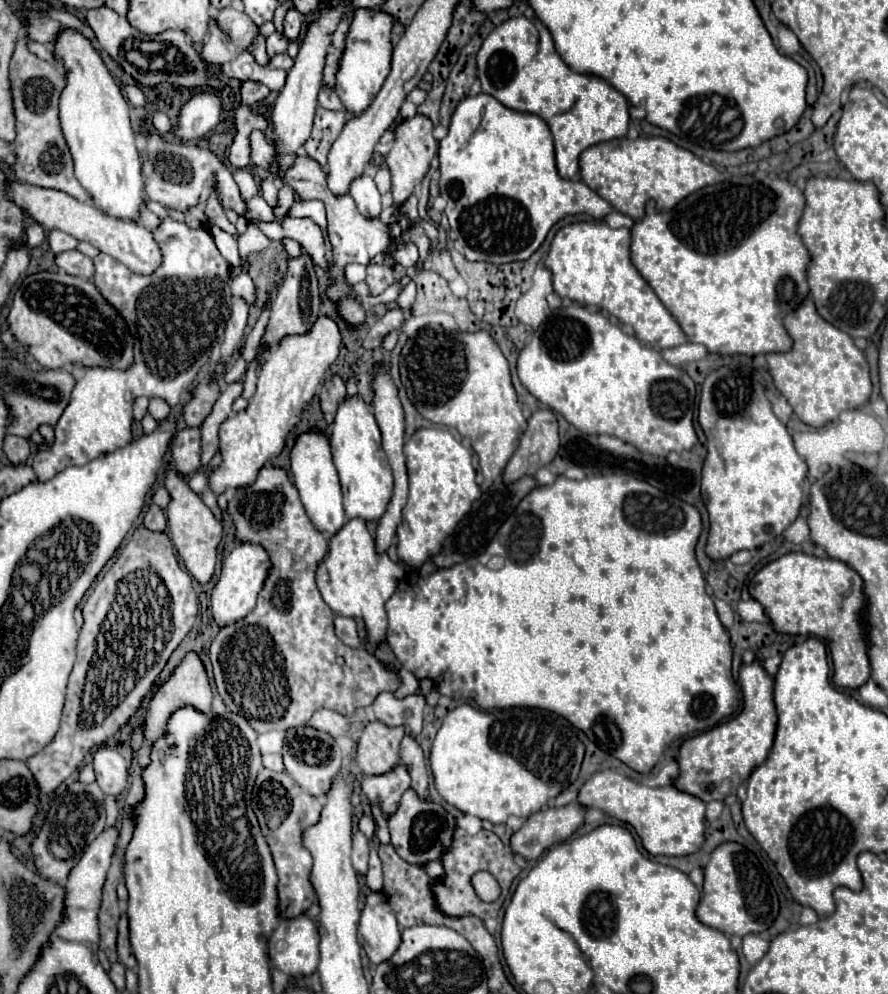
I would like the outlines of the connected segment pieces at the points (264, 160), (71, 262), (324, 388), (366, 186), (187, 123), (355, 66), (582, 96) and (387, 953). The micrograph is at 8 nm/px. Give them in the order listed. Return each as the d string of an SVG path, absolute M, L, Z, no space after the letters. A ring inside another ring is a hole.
M260 130L252 132L250 144L252 144L252 164L268 170L268 156L272 156L272 144L268 144L268 140Z
M70 250L70 252L62 252L56 256L56 264L58 268L62 268L66 274L72 276L80 276L84 280L92 280L94 278L94 262L92 258L84 256L78 250Z
M330 376L320 386L318 396L320 396L320 406L322 406L322 412L324 412L324 418L326 418L328 424L332 424L340 402L346 400L346 384L338 376Z
M362 176L360 180L356 180L356 184L352 184L352 192L350 196L354 198L358 212L366 218L380 218L382 212L382 198L380 192L374 184L372 178Z
M200 92L194 94L178 116L174 134L182 142L198 140L206 136L222 118L222 100L216 92Z
M356 10L350 32L346 36L346 50L340 60L340 70L336 74L336 92L344 104L344 108L352 114L362 114L376 94L380 92L386 76L390 74L392 62L392 24L384 12L372 10Z
M510 18L494 28L478 52L478 78L482 82L482 92L494 96L512 110L536 114L550 126L556 146L556 164L562 178L574 178L578 174L578 160L586 148L622 138L628 132L628 100L604 80L572 72L558 56L548 28L538 18Z
M370 894L358 924L358 940L366 950L370 962L376 966L392 958L402 938L396 916L384 894Z

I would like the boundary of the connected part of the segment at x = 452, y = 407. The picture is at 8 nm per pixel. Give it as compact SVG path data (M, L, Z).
M424 328L424 330L418 330L418 334L414 338L410 338L406 342L406 346L402 348L402 356L400 356L400 376L402 376L402 384L406 388L406 394L410 398L410 402L414 404L414 408L430 422L434 424L442 424L442 426L450 426L450 428L456 428L460 432L460 436L464 438L470 438L472 440L472 448L474 452L478 454L480 458L480 468L482 468L482 474L484 474L484 488L488 488L498 476L502 476L504 472L504 466L508 464L510 456L514 454L516 446L518 446L518 434L520 434L520 428L524 432L526 428L526 418L518 406L518 398L516 398L516 392L514 392L514 386L512 386L512 380L510 380L510 366L508 366L508 360L504 358L504 354L500 352L498 344L492 340L492 336L484 330L480 332L474 332L474 334L468 334L468 332L444 332L444 330L434 330L434 328Z

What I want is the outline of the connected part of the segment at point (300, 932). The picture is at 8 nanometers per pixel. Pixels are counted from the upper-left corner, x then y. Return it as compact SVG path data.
M300 914L296 918L284 918L284 920L280 920L280 926L274 930L270 944L268 944L270 960L276 968L286 972L288 976L294 976L294 978L308 976L318 966L318 954L320 954L318 944L320 944L318 924L308 914Z

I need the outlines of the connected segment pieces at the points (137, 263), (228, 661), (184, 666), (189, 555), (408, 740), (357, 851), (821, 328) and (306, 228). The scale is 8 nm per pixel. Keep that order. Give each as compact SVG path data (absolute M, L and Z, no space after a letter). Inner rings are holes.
M12 184L12 200L28 212L38 224L42 224L46 230L62 230L78 240L86 240L92 246L96 246L100 252L116 258L122 262L130 272L148 276L162 264L162 252L152 236L152 232L140 224L124 224L124 220L112 220L110 216L104 216L94 204L78 202L76 198L60 192L60 190L48 190L48 188L36 188L30 184Z
M274 466L262 468L252 488L240 488L230 498L228 514L234 520L236 536L242 542L264 544L270 552L272 568L258 596L256 608L242 620L224 626L210 646L210 662L214 666L216 688L230 712L240 714L256 732L288 730L302 726L318 708L330 708L340 714L352 714L356 708L370 706L380 692L396 692L400 676L390 670L374 654L348 648L334 634L334 612L322 600L316 586L316 568L328 552L328 540L316 532L300 502L298 490L286 472ZM284 676L290 688L290 702L284 702Z
M190 652L190 654L176 666L174 674L156 690L156 694L152 696L152 700L150 700L150 704L148 704L148 716L144 718L144 744L142 744L142 748L138 750L138 764L140 764L140 770L144 770L144 768L150 764L152 746L156 744L156 740L160 740L160 738L164 736L168 718L170 718L178 708L192 706L194 710L208 714L208 712L210 712L210 704L212 704L212 690L210 690L210 682L208 682L206 670L204 670L200 658L198 658L194 652Z
M176 472L166 474L164 486L172 496L166 514L168 514L168 530L172 534L172 542L178 550L178 556L182 558L192 578L198 580L198 584L208 584L216 570L218 546L222 540L222 524L212 516L212 512L208 512L208 506L188 488L188 482L182 480Z
M404 736L400 744L400 762L408 768L408 774L412 778L412 790L420 796L420 800L426 800L428 790L428 772L426 772L426 758L422 754L422 748L412 736Z
M362 832L354 834L354 848L352 848L352 866L356 874L366 876L368 872L368 838Z
M806 298L794 312L784 318L784 326L794 340L790 352L768 354L770 374L776 388L786 396L794 414L808 426L822 428L844 410L864 406L872 394L870 368L862 350L856 348L854 340L840 328L826 322L812 302Z
M288 218L288 220L284 220L284 224L260 222L260 230L270 240L284 240L284 238L298 240L300 246L306 248L306 252L312 256L312 260L318 266L322 266L324 270L328 268L330 258L328 258L326 248L324 248L322 232L310 218Z

